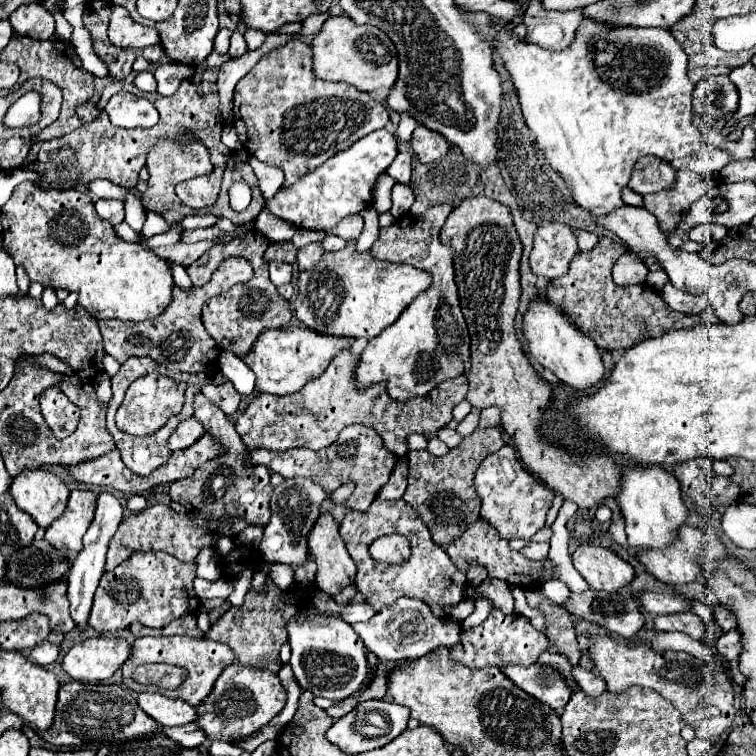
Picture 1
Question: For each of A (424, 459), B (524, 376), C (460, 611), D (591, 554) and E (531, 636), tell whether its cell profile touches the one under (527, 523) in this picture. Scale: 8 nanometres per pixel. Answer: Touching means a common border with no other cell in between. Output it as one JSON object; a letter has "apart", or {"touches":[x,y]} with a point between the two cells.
{"A":{"touches":[475,472]},"B":{"touches":[528,469]},"C":"apart","D":"apart","E":"apart"}

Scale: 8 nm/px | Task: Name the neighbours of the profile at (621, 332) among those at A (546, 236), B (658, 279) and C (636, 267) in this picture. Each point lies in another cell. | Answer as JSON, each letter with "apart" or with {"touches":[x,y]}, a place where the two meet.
{"A":{"touches":[568,268]},"B":{"touches":[651,286]},"C":{"touches":[612,271]}}

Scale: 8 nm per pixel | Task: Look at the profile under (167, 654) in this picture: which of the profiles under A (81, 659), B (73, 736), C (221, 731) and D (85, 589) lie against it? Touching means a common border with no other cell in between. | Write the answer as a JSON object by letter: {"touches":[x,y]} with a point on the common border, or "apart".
{"A":{"touches":[128,657]},"B":{"touches":[130,689]},"C":{"touches":[214,683]},"D":"apart"}

